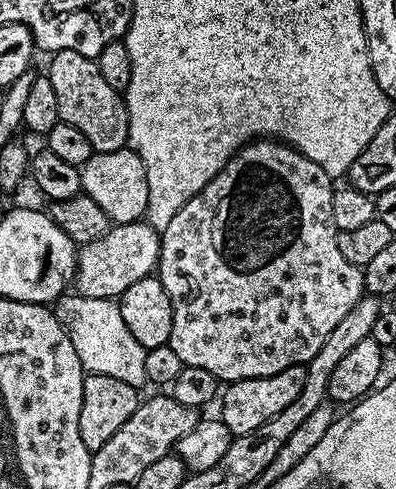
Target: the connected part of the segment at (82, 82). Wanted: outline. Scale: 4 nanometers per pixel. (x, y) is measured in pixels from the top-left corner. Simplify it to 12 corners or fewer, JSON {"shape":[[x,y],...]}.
{"shape":[[54,52],[47,75],[60,123],[94,152],[129,142],[125,97],[97,61]]}

